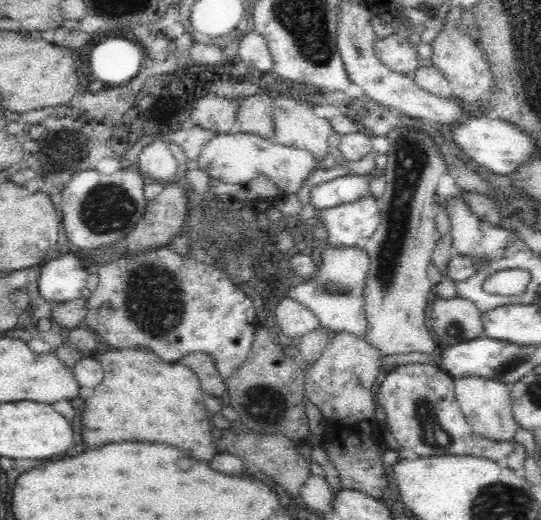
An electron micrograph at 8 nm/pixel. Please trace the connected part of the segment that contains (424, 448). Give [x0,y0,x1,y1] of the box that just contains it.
[375,363,515,463]

